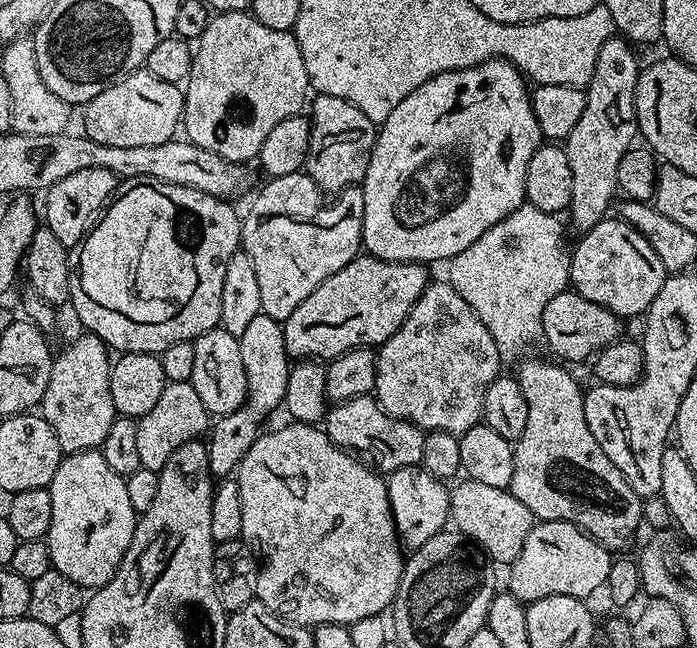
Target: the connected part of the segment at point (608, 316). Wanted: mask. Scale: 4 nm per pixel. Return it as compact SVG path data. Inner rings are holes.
M565 290L546 302L546 314L542 314L542 340L545 345L548 343L552 347L551 355L561 361L588 362L597 352L621 339L620 324L621 317L609 308L598 306L598 302L590 302L590 298L582 298L575 290Z

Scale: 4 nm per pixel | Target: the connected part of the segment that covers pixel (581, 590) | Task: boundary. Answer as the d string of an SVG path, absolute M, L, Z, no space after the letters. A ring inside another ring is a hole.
M541 520L533 523L522 554L507 569L506 588L525 605L551 596L589 598L607 585L613 561L613 553L578 526L565 520Z

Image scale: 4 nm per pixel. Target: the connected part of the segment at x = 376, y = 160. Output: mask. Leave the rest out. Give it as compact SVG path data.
M487 60L478 66L470 66L453 72L440 72L434 78L422 82L414 94L406 94L394 110L390 110L390 118L379 125L376 133L376 145L370 154L370 166L364 175L364 217L362 218L362 248L369 256L377 256L390 262L410 262L432 266L435 260L447 262L452 257L462 254L470 242L478 242L490 226L502 222L514 210L526 203L526 169L530 167L530 158L539 150L542 143L540 127L536 112L532 108L530 84L524 73L519 72L509 60Z

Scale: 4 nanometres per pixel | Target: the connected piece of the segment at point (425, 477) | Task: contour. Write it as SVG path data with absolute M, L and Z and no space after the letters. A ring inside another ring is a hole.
M420 464L402 466L402 470L389 473L386 483L396 534L405 549L415 550L426 546L434 534L449 527L452 514L452 493L445 481L427 472Z

